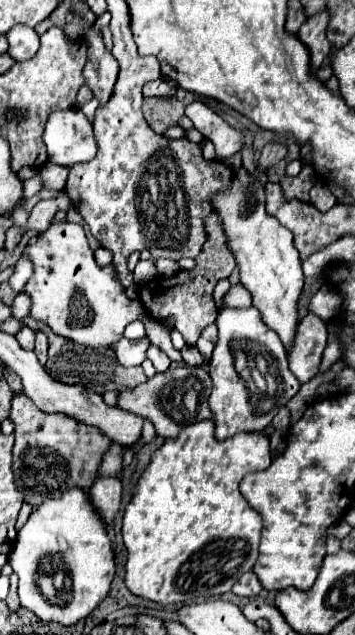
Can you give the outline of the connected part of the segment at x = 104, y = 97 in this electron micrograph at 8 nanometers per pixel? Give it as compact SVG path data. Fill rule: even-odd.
M90 27L84 33L84 41L88 45L88 63L84 67L84 77L94 97L104 105L110 99L110 89L114 89L114 81L118 79L118 61L106 49L102 41L102 33Z

